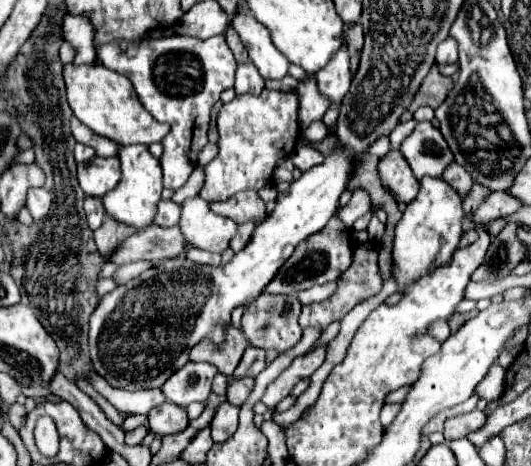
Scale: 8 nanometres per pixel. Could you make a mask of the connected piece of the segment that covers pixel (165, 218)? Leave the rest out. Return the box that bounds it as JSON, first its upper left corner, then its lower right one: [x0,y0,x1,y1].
[155,201,181,227]

